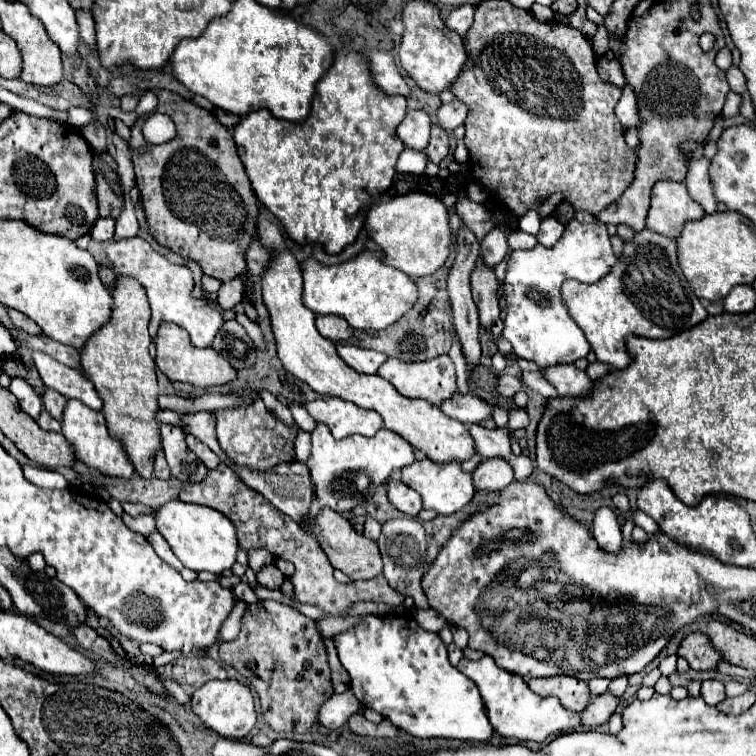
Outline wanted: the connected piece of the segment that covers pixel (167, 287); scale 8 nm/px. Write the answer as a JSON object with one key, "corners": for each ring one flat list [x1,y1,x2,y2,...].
{"corners":[[139,236,119,240,119,242,111,242,109,248,107,248,107,254,109,254,113,270,117,274,137,278,143,284,143,288,147,290,147,298,149,298,151,312,153,312,153,318,151,318,151,324,149,324,151,336,157,332,157,326,163,320,163,322,173,322,173,324,185,328,197,348,211,346,215,334,221,330,225,320,223,320,219,310,215,310,215,308,203,304,203,300,191,296,191,292,195,288,195,280,193,280,193,274,187,266,171,264,165,256,157,254,147,240,143,240]]}

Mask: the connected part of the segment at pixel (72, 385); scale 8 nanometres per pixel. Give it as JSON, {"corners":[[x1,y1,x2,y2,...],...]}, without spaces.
{"corners":[[33,352,33,362,41,374,41,380,47,388,57,390,65,398,77,398,91,410,101,410,103,402,91,382,79,372,69,366,61,366,61,362,53,360,43,352]]}

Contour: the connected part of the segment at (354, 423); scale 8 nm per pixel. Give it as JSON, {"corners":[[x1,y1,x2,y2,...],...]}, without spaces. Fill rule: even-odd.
{"corners":[[323,398,303,402,303,408,311,414,315,422,329,426,335,438,345,438,351,434,373,436,383,428,383,420,375,410,359,408,357,404,345,402,341,398]]}

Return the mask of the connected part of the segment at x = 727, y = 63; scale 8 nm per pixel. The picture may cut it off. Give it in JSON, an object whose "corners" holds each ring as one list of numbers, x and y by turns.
{"corners":[[728,48,721,49,715,58,715,63,723,71,727,71,732,65,732,55]]}

